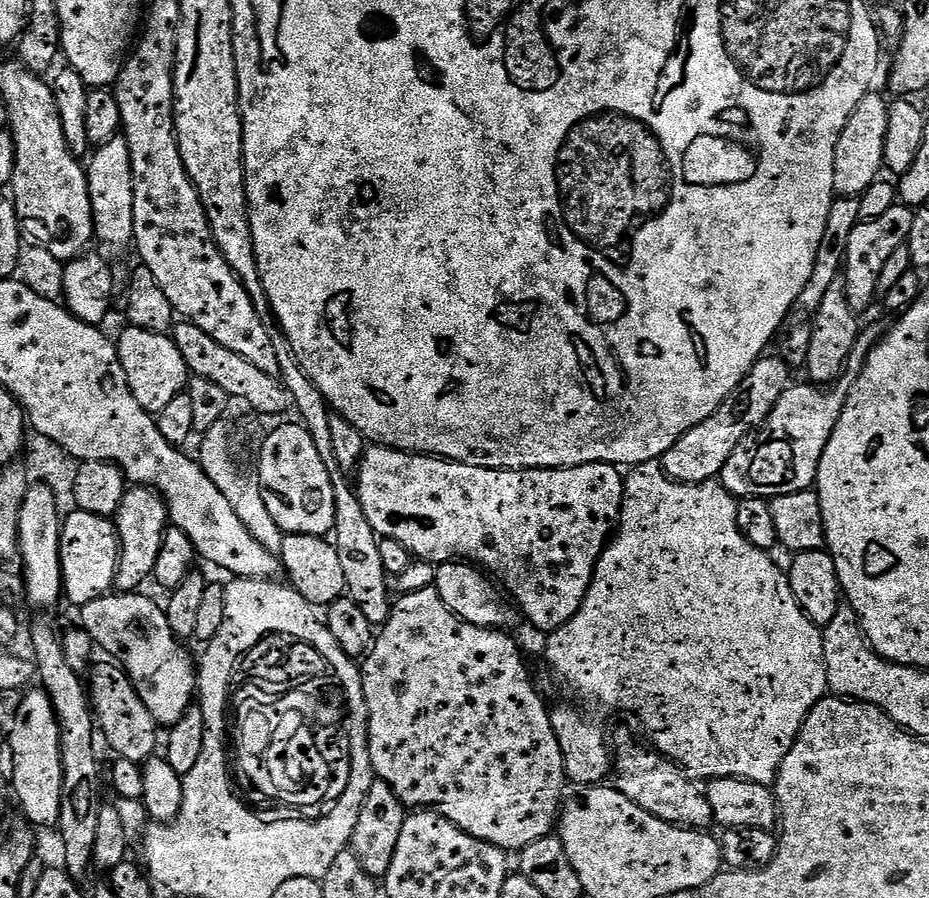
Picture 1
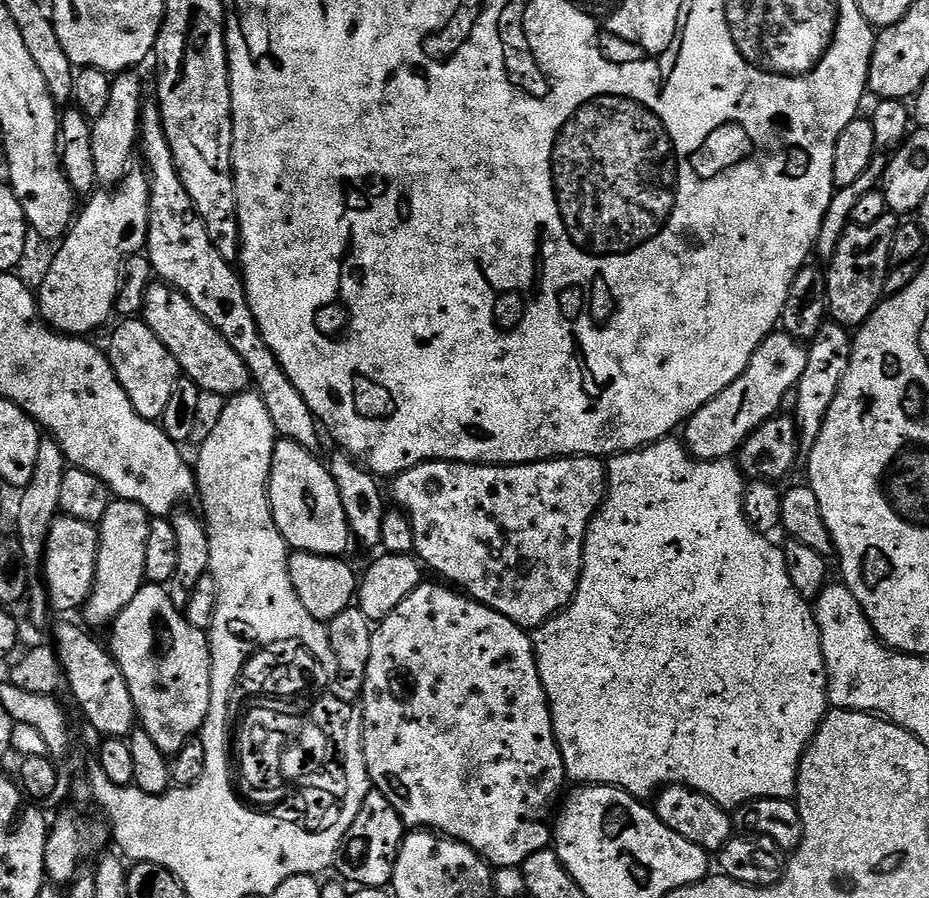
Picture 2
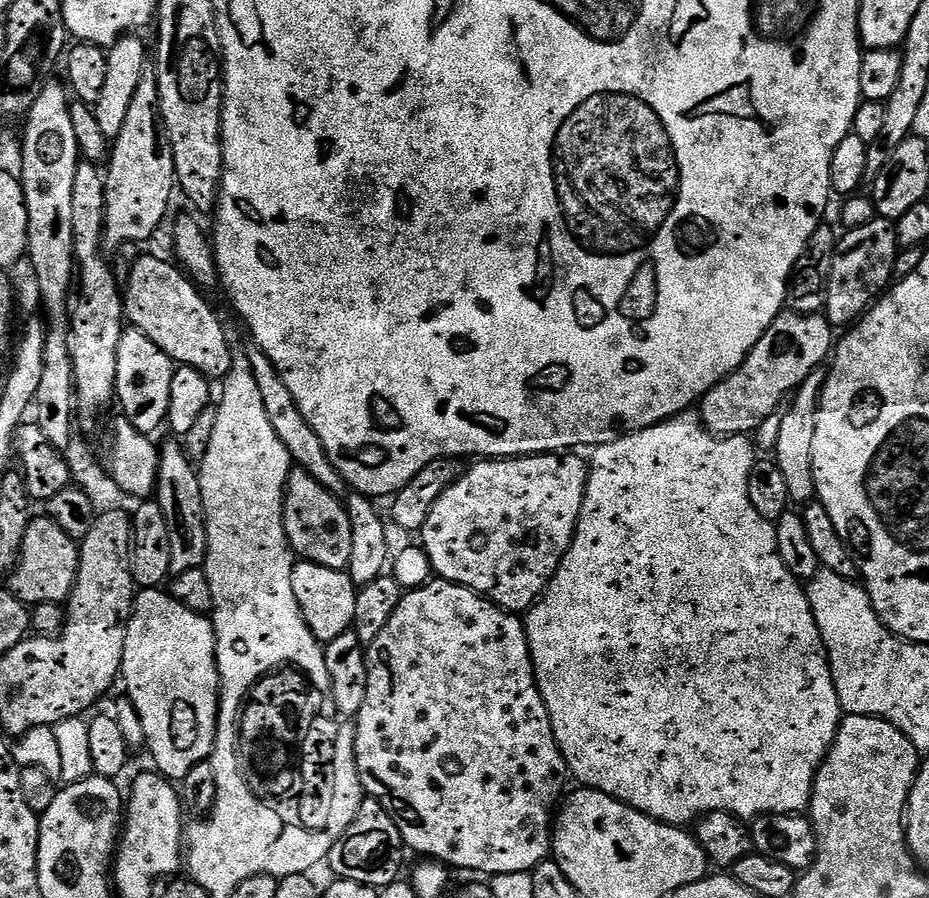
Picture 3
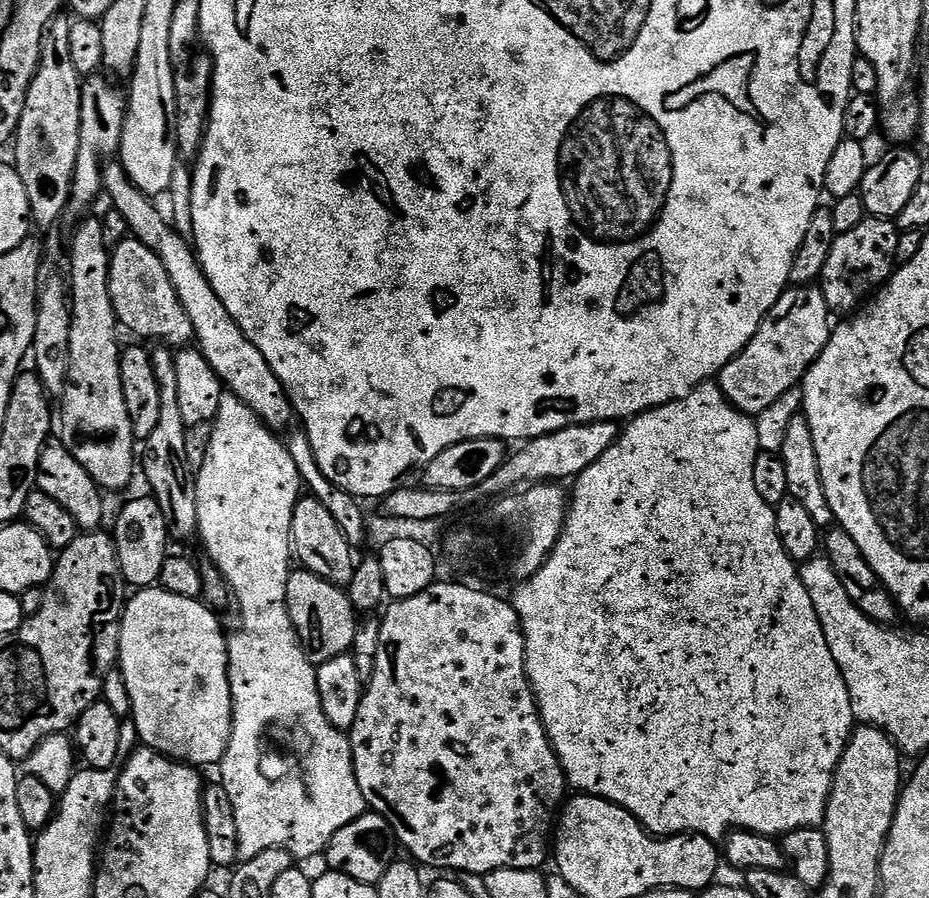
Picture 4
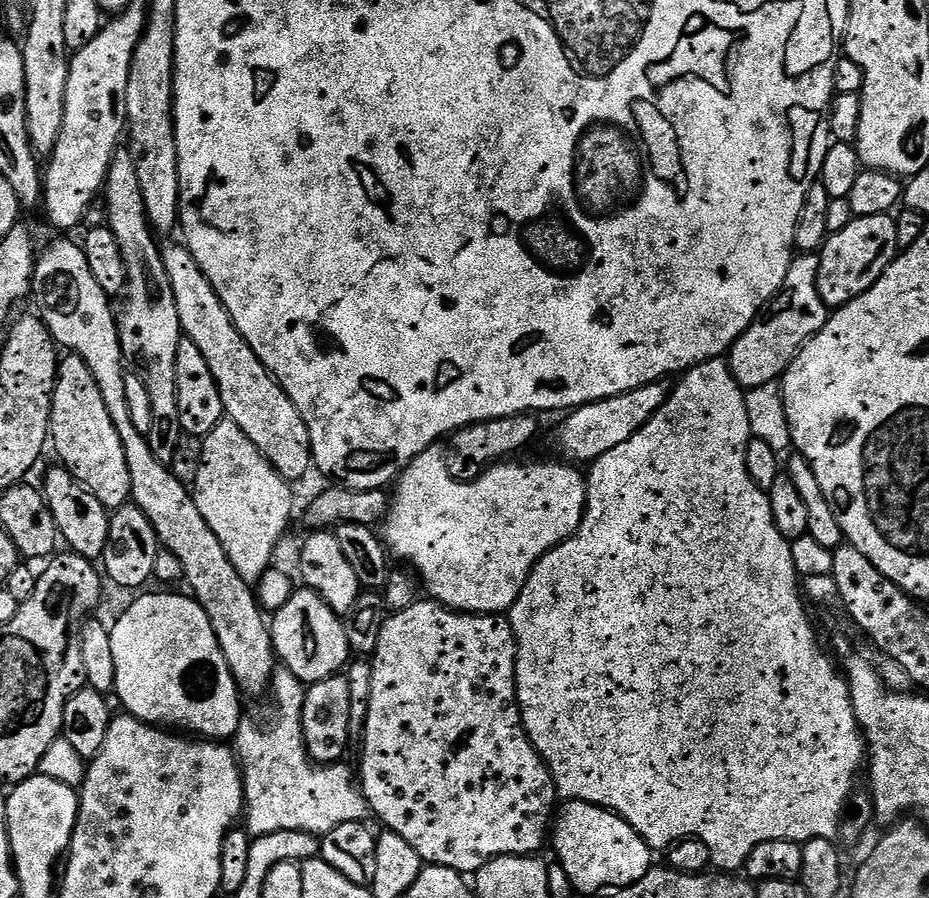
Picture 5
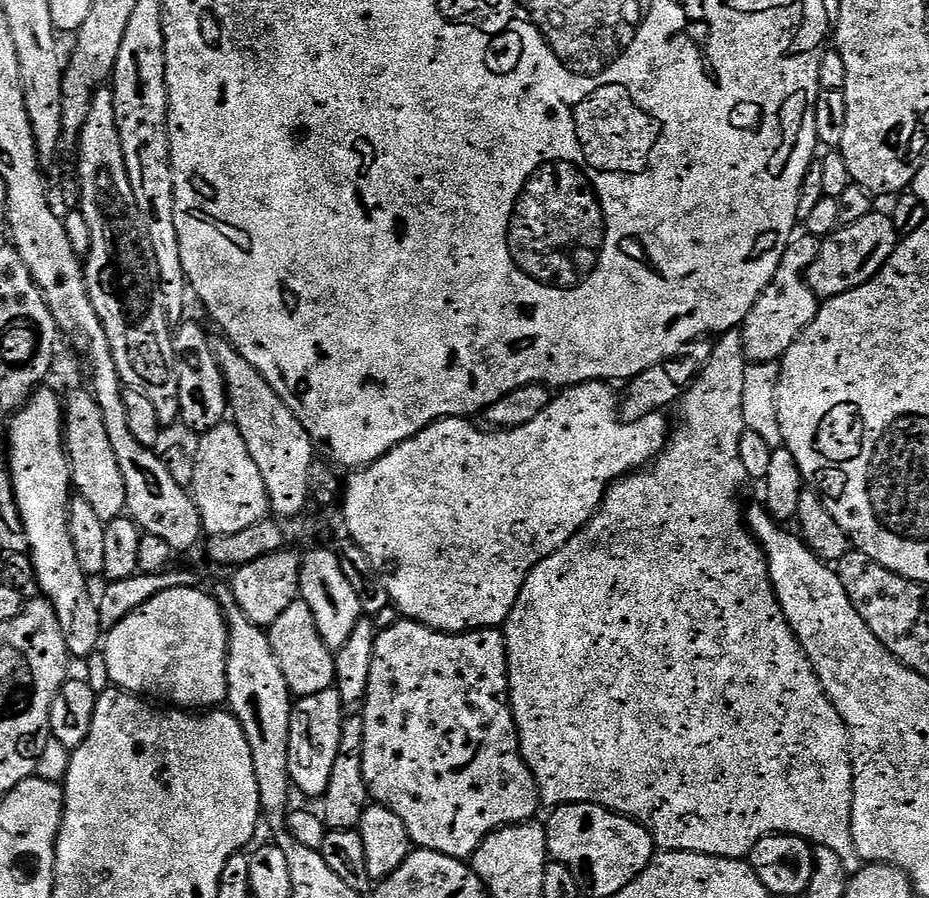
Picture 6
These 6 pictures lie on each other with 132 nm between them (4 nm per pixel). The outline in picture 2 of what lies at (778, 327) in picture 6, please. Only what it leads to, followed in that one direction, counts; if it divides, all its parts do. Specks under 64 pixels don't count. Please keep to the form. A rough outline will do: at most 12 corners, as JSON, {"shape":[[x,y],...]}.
{"shape":[[783,330],[683,425],[697,460],[735,457],[780,412],[808,349]]}

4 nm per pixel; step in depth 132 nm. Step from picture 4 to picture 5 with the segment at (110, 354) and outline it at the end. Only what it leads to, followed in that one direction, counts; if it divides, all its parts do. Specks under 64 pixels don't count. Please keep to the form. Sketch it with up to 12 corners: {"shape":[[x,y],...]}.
{"shape":[[82,357],[56,369],[51,447],[109,510],[130,466]]}

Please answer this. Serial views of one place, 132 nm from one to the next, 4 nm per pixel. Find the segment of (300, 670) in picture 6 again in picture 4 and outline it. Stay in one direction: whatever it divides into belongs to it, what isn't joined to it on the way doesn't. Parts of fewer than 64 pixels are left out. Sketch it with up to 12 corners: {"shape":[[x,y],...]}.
{"shape":[[313,572],[286,602],[313,664],[345,655],[358,623],[347,591]]}

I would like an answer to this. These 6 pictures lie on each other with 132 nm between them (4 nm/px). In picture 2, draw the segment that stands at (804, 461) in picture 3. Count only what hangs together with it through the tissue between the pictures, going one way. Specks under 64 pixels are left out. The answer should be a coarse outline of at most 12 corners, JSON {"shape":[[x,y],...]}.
{"shape":[[825,322],[795,387],[801,449],[811,450],[850,366],[853,333]]}

